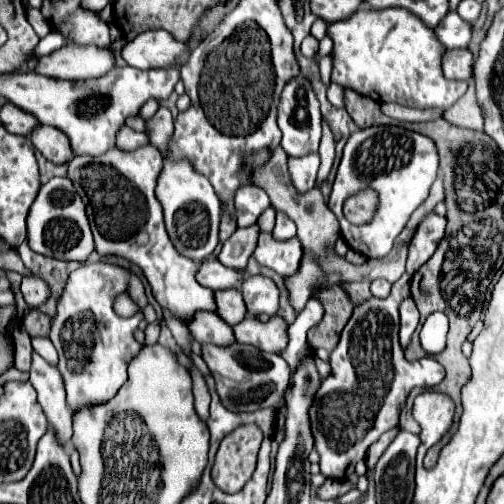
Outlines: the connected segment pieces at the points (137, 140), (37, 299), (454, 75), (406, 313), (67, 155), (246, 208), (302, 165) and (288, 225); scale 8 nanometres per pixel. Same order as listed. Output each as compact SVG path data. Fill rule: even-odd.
M122 126L120 132L118 132L118 136L116 136L116 146L118 146L120 150L124 150L124 152L136 150L136 148L140 148L140 146L144 146L144 144L148 144L148 134L144 134L144 132L134 132L134 130L128 128L128 126Z
M36 276L22 277L20 290L30 308L38 308L50 297L50 288Z
M464 48L464 50L448 50L442 60L444 76L452 80L470 80L472 78L472 64L474 64L474 54Z
M406 298L400 304L400 344L402 344L402 348L408 346L410 336L418 326L418 318L420 318L420 314L418 314L418 308L416 308L414 300Z
M38 126L32 134L30 140L34 144L34 148L50 162L54 164L68 164L68 160L72 160L74 152L68 144L68 136L64 136L64 132L60 132L58 128L52 126Z
M242 186L234 196L234 204L236 204L236 224L242 228L254 224L258 216L270 206L270 200L262 188Z
M308 154L308 156L302 156L302 158L288 158L292 182L300 192L306 192L306 190L314 188L316 174L318 174L318 164L320 164L318 154Z
M278 212L278 214L276 214L276 228L272 230L272 236L274 236L276 240L288 240L288 238L296 236L296 226L294 226L294 222L292 222L286 214Z

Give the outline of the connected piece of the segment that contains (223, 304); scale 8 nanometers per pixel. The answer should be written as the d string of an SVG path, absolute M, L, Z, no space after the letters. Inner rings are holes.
M234 288L216 292L216 306L218 306L220 318L224 318L232 326L244 320L244 316L248 314L248 310L244 308L244 298L240 296L240 290L234 290Z

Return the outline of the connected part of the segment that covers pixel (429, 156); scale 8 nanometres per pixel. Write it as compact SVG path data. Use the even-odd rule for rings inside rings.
M370 126L354 132L344 146L344 156L338 166L328 206L336 214L342 238L346 244L366 258L384 258L402 228L406 226L410 214L428 198L430 186L438 172L438 152L432 138L418 132L410 132L402 126ZM362 188L372 188L380 194L380 206L370 224L354 226L344 217L342 204L350 194Z

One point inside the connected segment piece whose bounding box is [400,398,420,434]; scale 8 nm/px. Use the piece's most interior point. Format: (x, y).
(407, 422)

